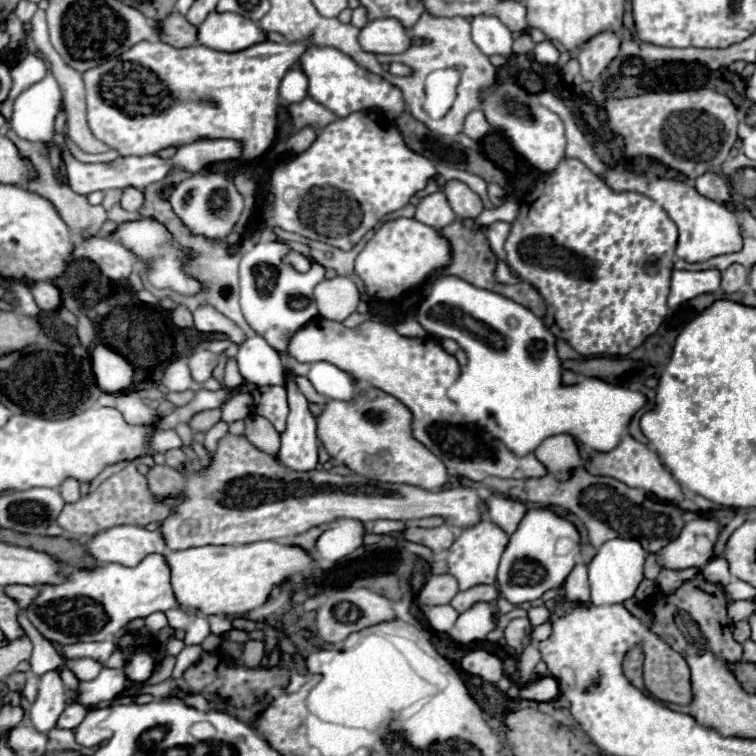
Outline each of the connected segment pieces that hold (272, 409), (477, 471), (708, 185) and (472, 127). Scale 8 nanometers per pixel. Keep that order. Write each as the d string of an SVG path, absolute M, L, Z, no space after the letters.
M284 385L260 387L252 395L254 395L254 413L266 417L274 425L274 429L282 433L288 417L288 397Z
M318 317L292 335L288 353L300 363L328 361L342 371L348 371L354 381L366 381L400 399L412 411L412 437L428 447L446 465L450 475L468 477L472 481L484 481L492 475L504 479L546 475L546 467L534 453L518 457L512 451L498 451L498 437L492 435L492 429L486 431L480 423L466 421L458 413L456 403L448 399L448 387L460 377L460 365L454 355L446 353L431 337L402 337L392 327L374 321L364 321L358 327L348 329L342 323Z
M706 171L702 177L698 177L696 189L700 191L700 195L704 195L716 203L722 203L722 205L728 205L734 201L728 183L716 171Z
M480 109L472 111L468 117L466 117L466 123L464 123L464 135L468 135L470 139L474 141L480 141L482 137L486 137L488 133L492 131L492 127L488 125L484 113Z

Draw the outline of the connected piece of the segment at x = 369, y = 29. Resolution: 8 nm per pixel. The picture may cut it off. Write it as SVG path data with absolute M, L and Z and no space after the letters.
M374 19L360 29L360 47L372 55L402 53L410 45L406 29L396 19Z

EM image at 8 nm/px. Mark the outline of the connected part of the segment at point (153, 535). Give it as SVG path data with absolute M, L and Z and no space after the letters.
M116 525L86 541L86 551L98 563L120 563L126 567L138 565L150 553L164 553L166 545L158 531L138 525Z

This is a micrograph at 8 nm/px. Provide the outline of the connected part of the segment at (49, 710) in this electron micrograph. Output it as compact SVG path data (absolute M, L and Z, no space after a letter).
M48 671L40 677L38 697L30 707L30 721L40 733L48 733L56 727L60 713L66 709L66 687L62 683L60 671Z

